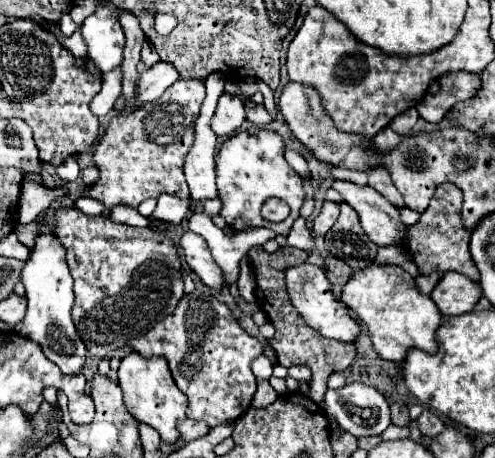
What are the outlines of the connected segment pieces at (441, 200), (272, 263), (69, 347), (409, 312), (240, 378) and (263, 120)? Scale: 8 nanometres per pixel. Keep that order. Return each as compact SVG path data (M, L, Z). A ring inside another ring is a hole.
M443 183L435 191L433 203L421 213L419 223L407 227L405 245L413 255L413 261L421 275L429 275L433 271L459 271L473 281L479 281L479 273L475 269L473 275L473 259L469 253L469 229L461 221L461 201L463 193L453 183Z
M285 245L275 253L267 253L263 247L253 247L253 249L249 249L247 255L249 255L249 259L253 263L253 269L255 269L255 275L257 275L257 289L255 289L257 303L265 311L269 321L275 325L275 337L269 343L279 357L279 365L283 365L283 367L307 365L313 371L309 397L319 404L324 400L324 395L328 389L326 385L327 377L335 371L347 369L353 363L353 359L357 357L357 347L355 347L355 343L341 343L341 341L335 341L335 339L325 339L315 329L305 325L301 315L295 311L295 307L293 307L293 303L291 303L291 299L285 291L283 271L291 265L303 263L307 259L305 251Z
M45 219L39 221L39 235L35 237L35 245L31 249L29 259L25 261L25 267L21 271L21 281L27 291L27 315L25 319L15 327L15 331L31 341L37 341L43 347L43 353L47 359L59 365L59 369L65 375L77 375L81 373L87 357L87 349L77 335L77 329L71 319L71 309L75 303L73 295L73 277L69 273L69 265L65 259L65 247L55 235L55 231L45 223Z
M371 263L357 271L341 291L341 303L349 307L369 329L375 351L387 361L403 361L407 351L417 347L427 353L437 353L435 331L441 325L441 313L435 303L423 295L415 279L399 265Z
M199 291L183 295L179 307L167 319L159 321L147 335L135 339L135 343L129 343L129 347L145 357L167 357L177 387L189 397L187 417L205 421L209 427L233 423L251 407L257 391L251 363L265 353L263 343L239 325L225 303L211 293Z
M247 99L245 111L247 111L247 119L249 119L251 123L255 123L255 125L267 125L267 123L271 121L271 115L267 113L265 105L263 105L263 103L257 105L253 99Z

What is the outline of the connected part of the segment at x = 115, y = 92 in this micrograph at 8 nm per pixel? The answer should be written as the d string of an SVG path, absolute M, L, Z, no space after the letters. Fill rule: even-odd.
M109 71L107 75L103 75L101 91L91 101L91 111L99 117L111 113L119 95L121 95L121 71Z

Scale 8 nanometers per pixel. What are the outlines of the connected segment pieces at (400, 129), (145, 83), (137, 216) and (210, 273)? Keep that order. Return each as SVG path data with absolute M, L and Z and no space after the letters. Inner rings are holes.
M411 109L411 111L405 111L403 115L397 115L397 117L391 121L389 127L391 127L395 133L409 135L409 133L413 131L413 125L417 123L417 119L419 119L417 109Z
M159 61L157 65L145 69L139 79L139 91L137 91L137 105L149 103L159 99L167 87L171 87L179 79L179 71L165 61Z
M113 207L109 209L109 219L117 221L117 223L127 223L127 225L135 225L135 227L147 227L149 225L149 219L143 217L137 209L131 209L131 207Z
M185 231L181 237L181 247L183 247L183 253L185 253L189 267L197 273L197 277L207 287L219 291L225 281L221 277L221 269L217 267L217 263L213 261L213 257L209 253L207 241L193 231Z

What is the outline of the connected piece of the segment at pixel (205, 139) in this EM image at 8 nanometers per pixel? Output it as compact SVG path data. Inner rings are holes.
M211 73L207 79L205 79L205 87L207 87L207 97L203 101L203 107L201 107L201 113L199 113L199 119L195 121L195 143L185 159L185 177L187 177L187 185L189 185L189 191L191 191L191 199L193 201L205 201L217 196L216 179L217 173L215 173L215 133L211 131L209 127L209 121L211 121L211 115L215 113L215 107L217 107L217 99L219 95L223 93L223 85L225 85L225 77L221 73Z

